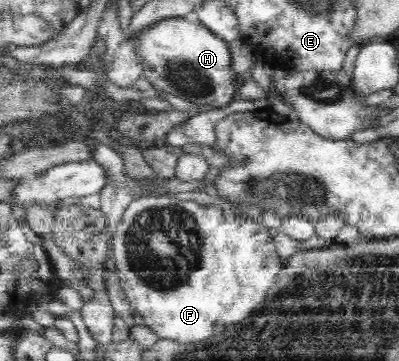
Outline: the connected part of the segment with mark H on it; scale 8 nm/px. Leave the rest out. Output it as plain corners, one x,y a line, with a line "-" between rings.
171,18
160,24
140,39
138,52
144,59
144,75
157,89
178,95
189,102
193,109
223,109
237,99
241,85
240,77
233,71
233,56
229,43
219,34
203,25
201,21
187,21
185,18

